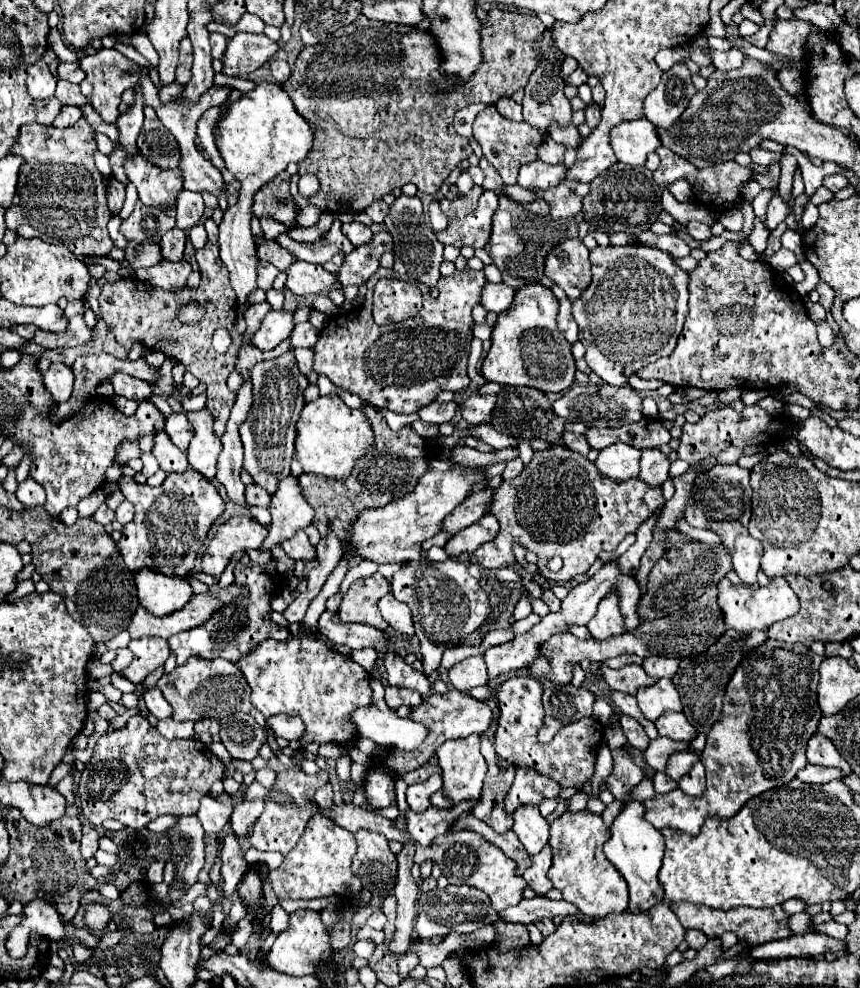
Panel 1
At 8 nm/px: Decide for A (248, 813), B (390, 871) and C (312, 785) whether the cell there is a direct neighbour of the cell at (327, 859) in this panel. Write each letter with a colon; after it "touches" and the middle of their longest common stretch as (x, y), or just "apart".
A: apart
B: touches (351, 862)
C: touches (302, 833)

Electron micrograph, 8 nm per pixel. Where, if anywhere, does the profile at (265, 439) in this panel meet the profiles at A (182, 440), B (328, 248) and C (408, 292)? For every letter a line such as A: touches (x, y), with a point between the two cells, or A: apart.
A: apart
B: apart
C: apart

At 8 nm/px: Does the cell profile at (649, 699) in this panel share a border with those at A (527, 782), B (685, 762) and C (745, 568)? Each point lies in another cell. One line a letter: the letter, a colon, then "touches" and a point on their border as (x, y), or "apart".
A: apart
B: apart
C: apart

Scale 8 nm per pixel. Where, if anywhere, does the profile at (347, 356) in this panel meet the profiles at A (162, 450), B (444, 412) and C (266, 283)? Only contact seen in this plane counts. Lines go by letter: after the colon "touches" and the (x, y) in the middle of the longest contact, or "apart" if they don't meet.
A: apart
B: touches (426, 405)
C: apart

